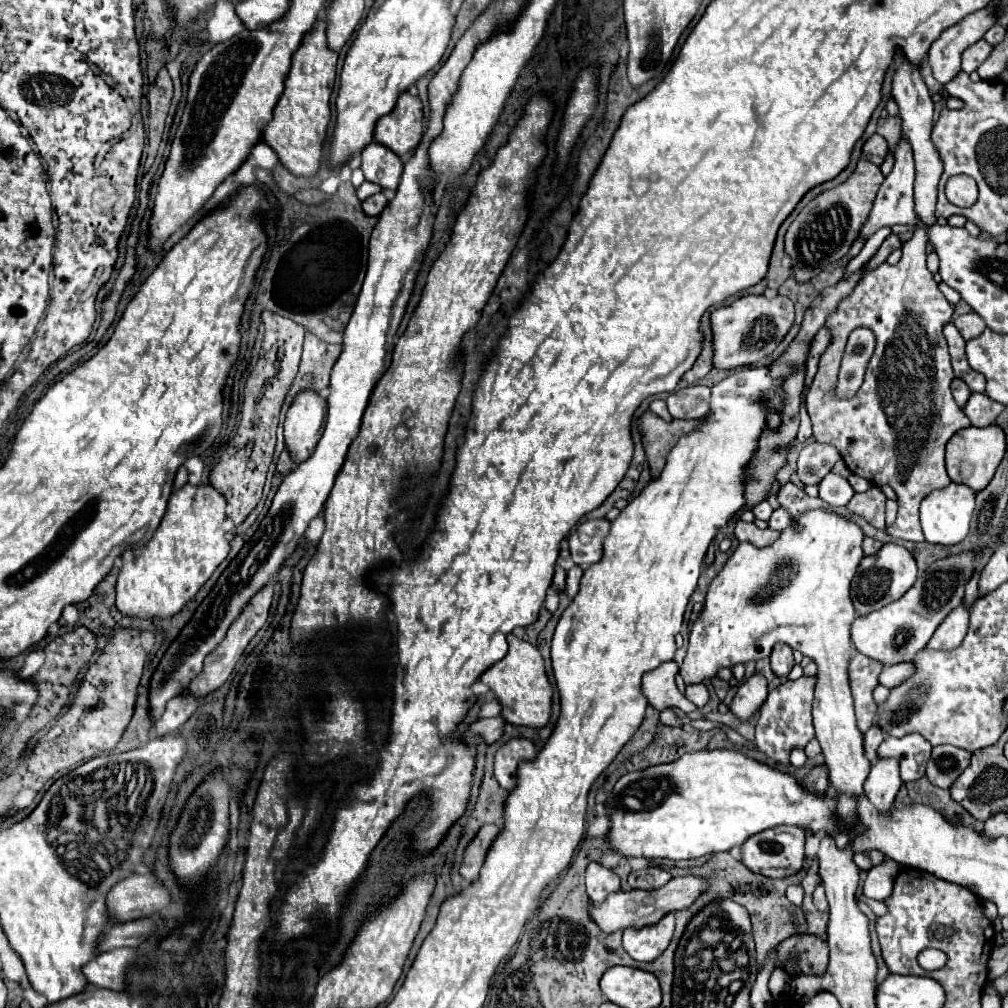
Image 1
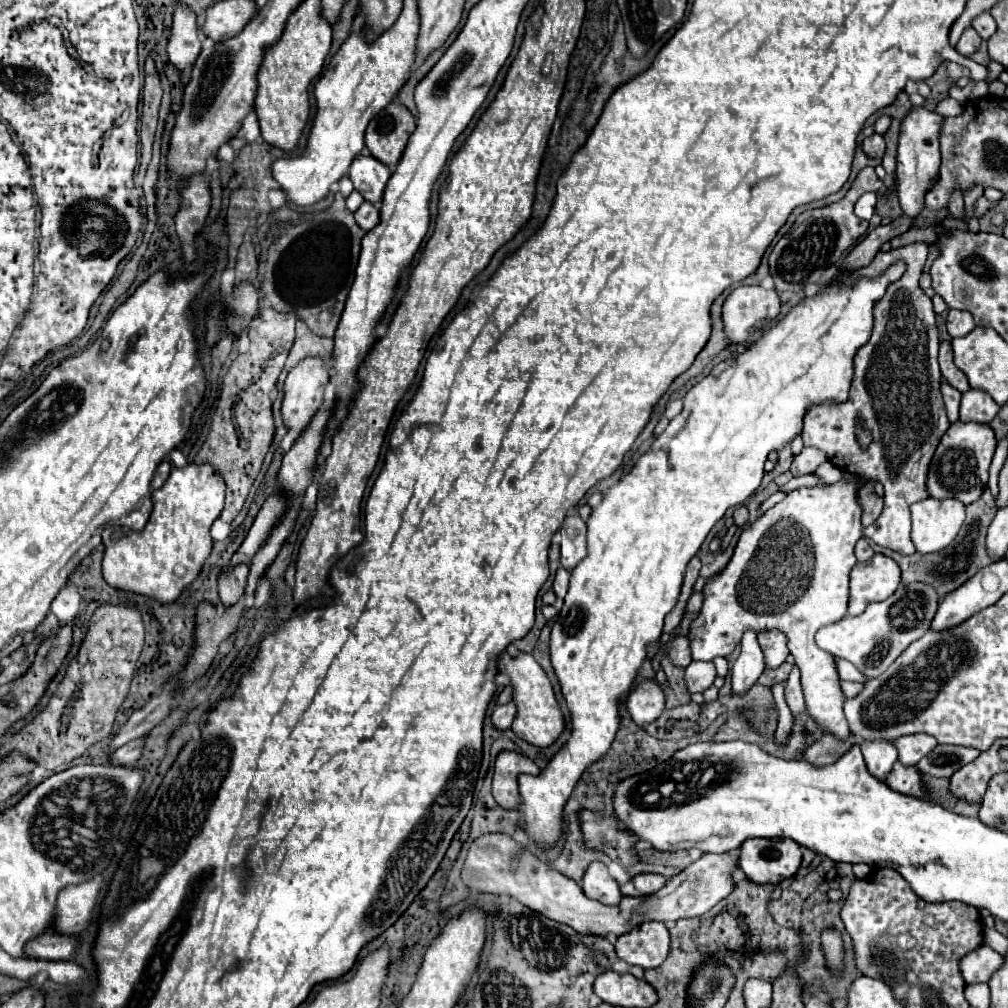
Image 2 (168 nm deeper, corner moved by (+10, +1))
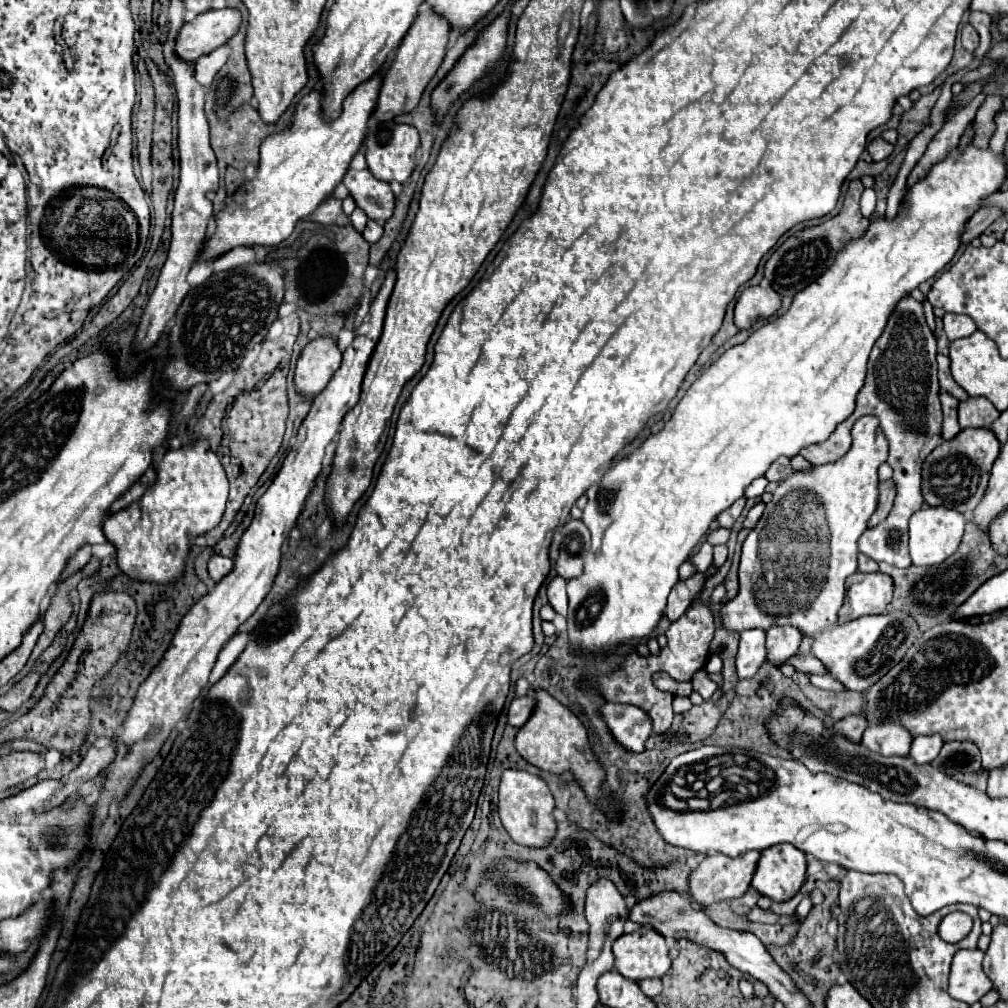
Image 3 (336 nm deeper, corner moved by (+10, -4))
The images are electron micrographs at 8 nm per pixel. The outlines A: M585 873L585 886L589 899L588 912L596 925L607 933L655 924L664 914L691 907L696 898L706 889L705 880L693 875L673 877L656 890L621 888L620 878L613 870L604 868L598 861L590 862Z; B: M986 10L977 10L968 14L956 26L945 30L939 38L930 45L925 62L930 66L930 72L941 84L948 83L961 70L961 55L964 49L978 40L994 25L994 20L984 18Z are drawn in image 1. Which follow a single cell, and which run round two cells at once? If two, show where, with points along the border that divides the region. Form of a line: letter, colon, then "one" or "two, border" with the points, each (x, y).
A: two, border (621, 888), (610, 893), (600, 903), (589, 903)
B: one

